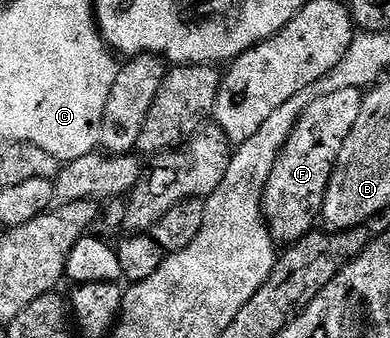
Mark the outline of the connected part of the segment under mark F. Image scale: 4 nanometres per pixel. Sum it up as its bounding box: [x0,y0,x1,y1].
[262,89,363,242]

